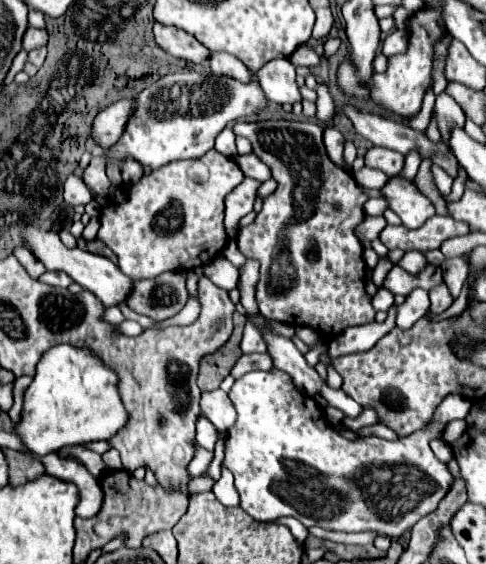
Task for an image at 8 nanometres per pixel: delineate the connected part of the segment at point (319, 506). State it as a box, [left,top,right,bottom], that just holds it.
[224,368,470,538]

